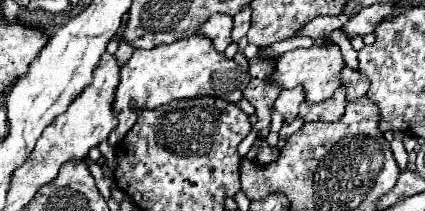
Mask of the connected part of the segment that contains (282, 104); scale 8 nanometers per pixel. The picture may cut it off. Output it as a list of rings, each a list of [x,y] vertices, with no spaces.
[[[300,87],[290,89],[290,91],[282,89],[274,103],[274,109],[284,117],[284,123],[292,123],[298,115],[298,107],[302,101],[304,101],[304,91]]]

